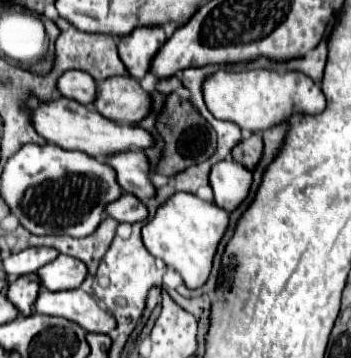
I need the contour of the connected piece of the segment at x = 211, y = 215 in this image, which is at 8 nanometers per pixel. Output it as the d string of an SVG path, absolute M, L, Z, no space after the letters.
M176 193L156 211L154 219L142 227L142 241L152 257L162 259L166 267L180 273L188 289L198 289L210 277L212 261L228 223L230 215L214 203L202 201L192 193Z

